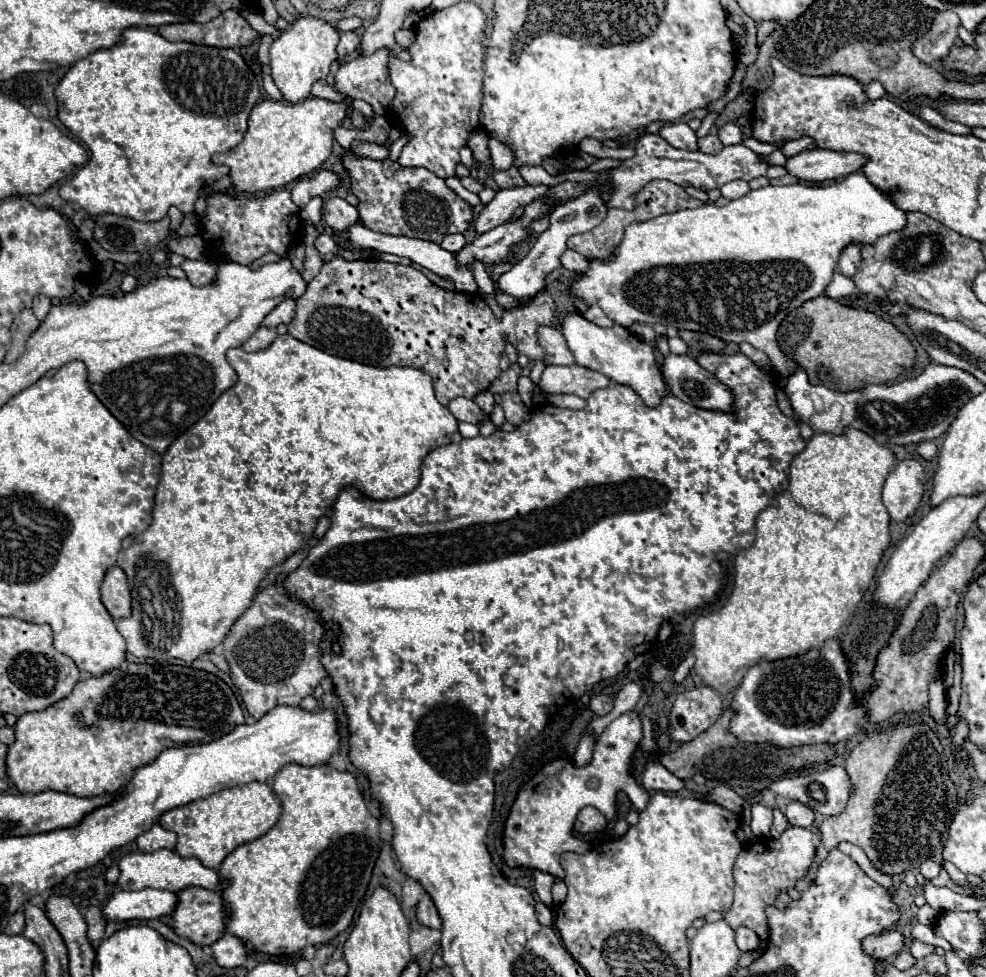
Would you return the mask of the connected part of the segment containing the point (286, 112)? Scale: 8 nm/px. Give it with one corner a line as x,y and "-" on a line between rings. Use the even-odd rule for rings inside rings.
307,98
297,104
261,100
249,114
243,140
225,154
213,156
211,162
229,168
229,178
235,192
253,194
283,188
299,176
311,174
329,158
333,130
345,116
347,104
337,104
323,98

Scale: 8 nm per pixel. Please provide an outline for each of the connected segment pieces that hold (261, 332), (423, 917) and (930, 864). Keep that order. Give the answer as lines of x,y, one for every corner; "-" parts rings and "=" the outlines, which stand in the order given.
259,328
245,344
243,344
243,350
245,352
259,352
259,350
265,350
273,344
273,340
277,338
277,330
275,328
=
425,894
419,904
417,904
417,920
423,924
423,926
429,926
429,928
441,928
441,918
439,918
439,912
431,900
429,894
=
925,860
925,862
919,866
919,870
921,870
921,874
925,876
925,880
931,880
931,878
935,878
935,876
939,874
941,866
939,866
937,862
933,862
933,860

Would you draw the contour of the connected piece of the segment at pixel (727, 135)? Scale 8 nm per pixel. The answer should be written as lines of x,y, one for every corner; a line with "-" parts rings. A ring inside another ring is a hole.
725,124
723,128
717,130
717,136
725,146
739,144
743,140
743,132
741,132
741,128
737,124

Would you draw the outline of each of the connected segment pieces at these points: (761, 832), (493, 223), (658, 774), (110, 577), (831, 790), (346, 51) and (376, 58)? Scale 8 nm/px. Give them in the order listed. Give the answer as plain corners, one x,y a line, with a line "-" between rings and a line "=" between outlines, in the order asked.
755,804
751,808
751,832
757,836
757,838
767,838
769,836
769,828
771,828
771,822
773,822
773,812
771,808
767,808
765,804
=
539,184
539,186
521,186
521,188
509,188
509,190
499,190
495,194
495,198
483,206
475,228
479,234
489,232
501,224
505,224
507,220
513,218
513,212
517,210
517,206
527,206
533,200
539,200
541,196
545,196
549,192
549,186
=
647,758
647,766
643,772
643,786
647,790
663,790
663,792
677,792
685,784
677,776
673,776
665,766
661,766
657,760
=
119,566
107,570
101,584
101,600
107,612
117,620
131,614
131,592
127,584
127,576
=
829,766
803,776
779,778
769,788
779,796
803,802
823,816
835,816
847,806
851,780
843,766
=
343,32
341,34
341,40
339,40
339,46
337,46
337,54
339,58
349,58
351,54
355,54
359,46
359,34
357,32
=
377,50
373,56
355,58
341,64
335,74
335,90
349,98
369,103
376,115
384,116
395,96
395,88
387,72
389,50

